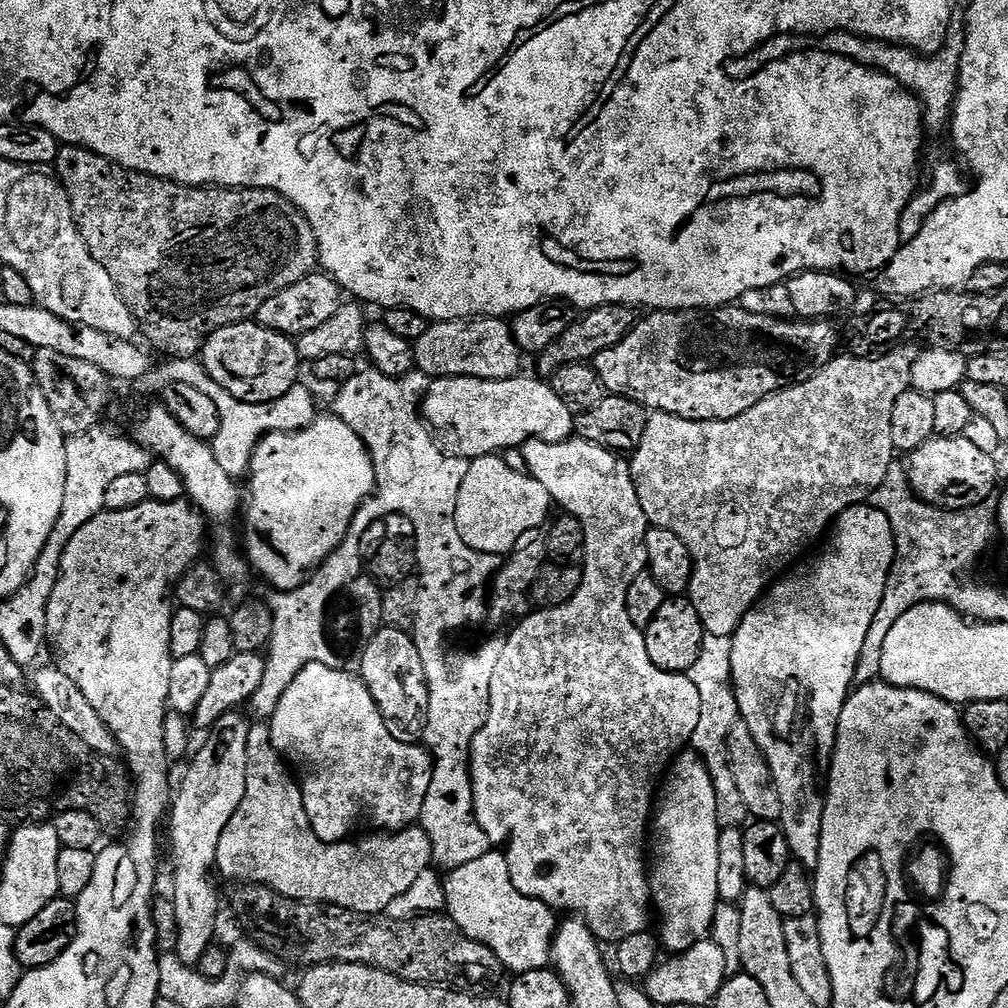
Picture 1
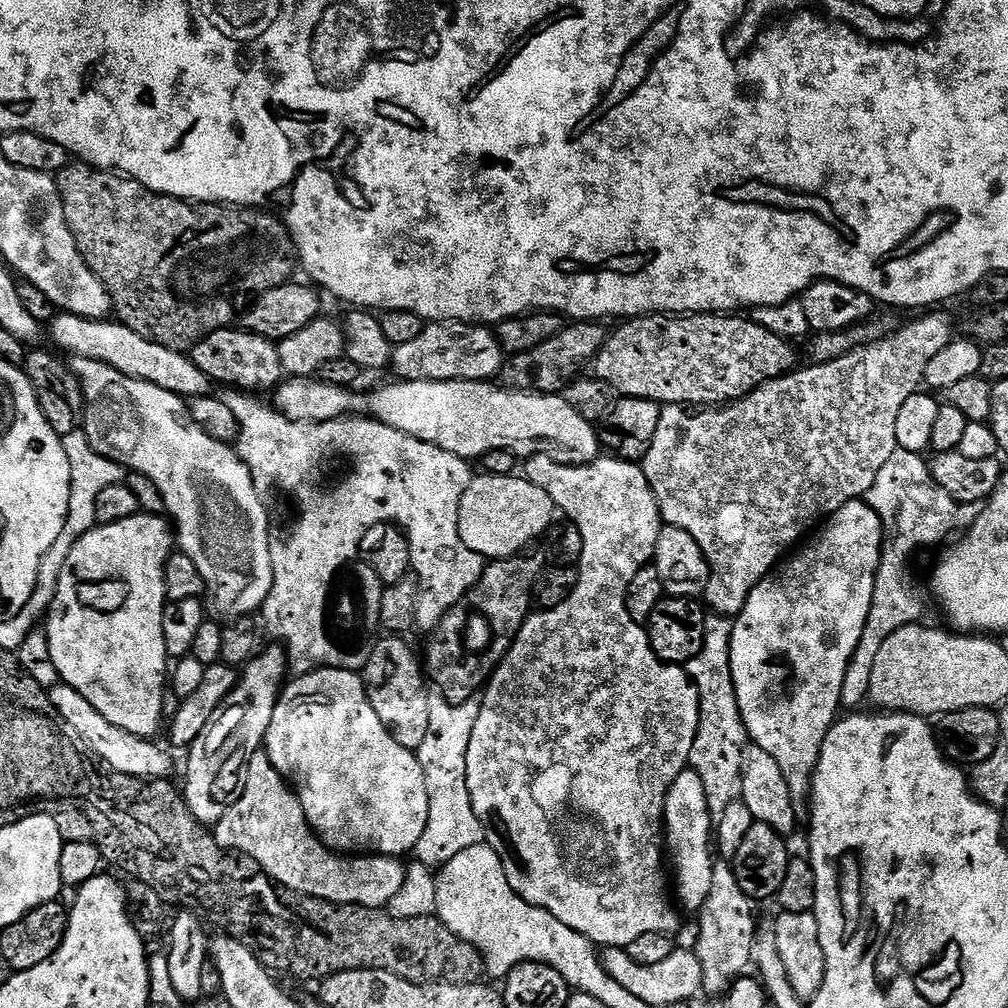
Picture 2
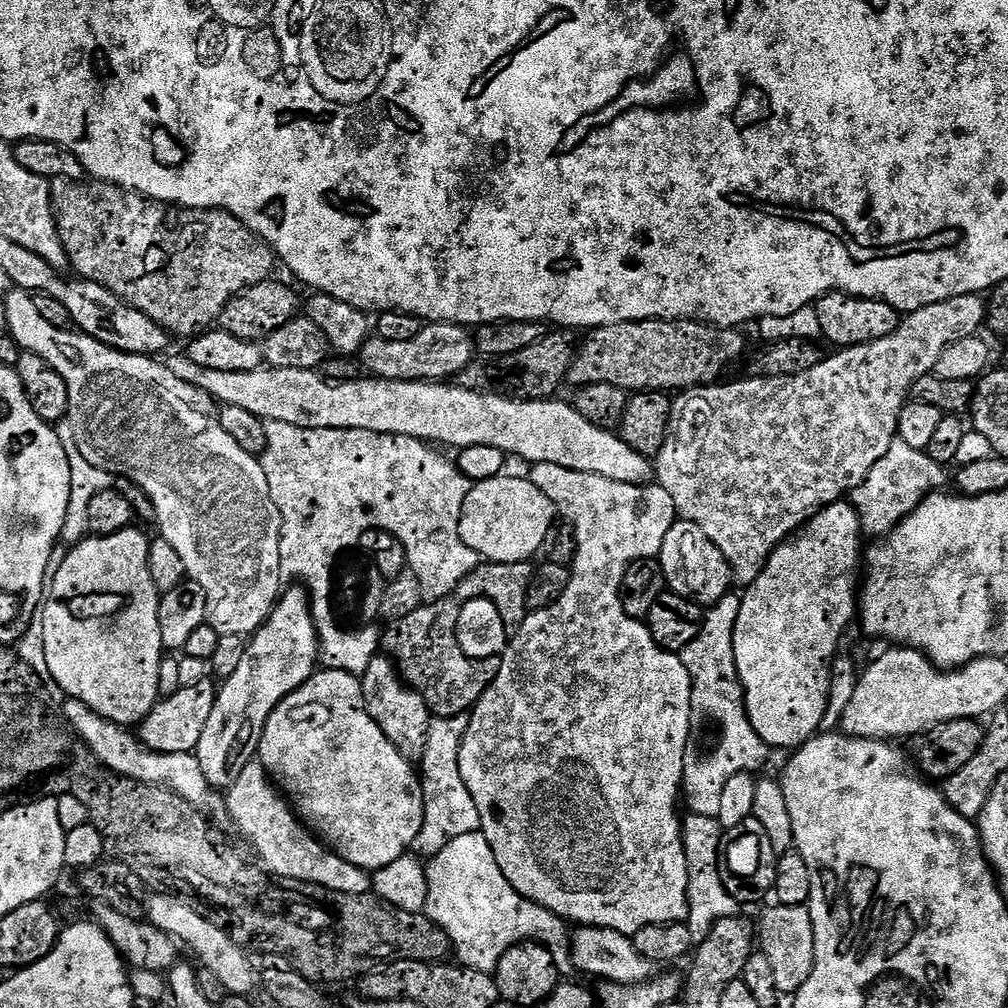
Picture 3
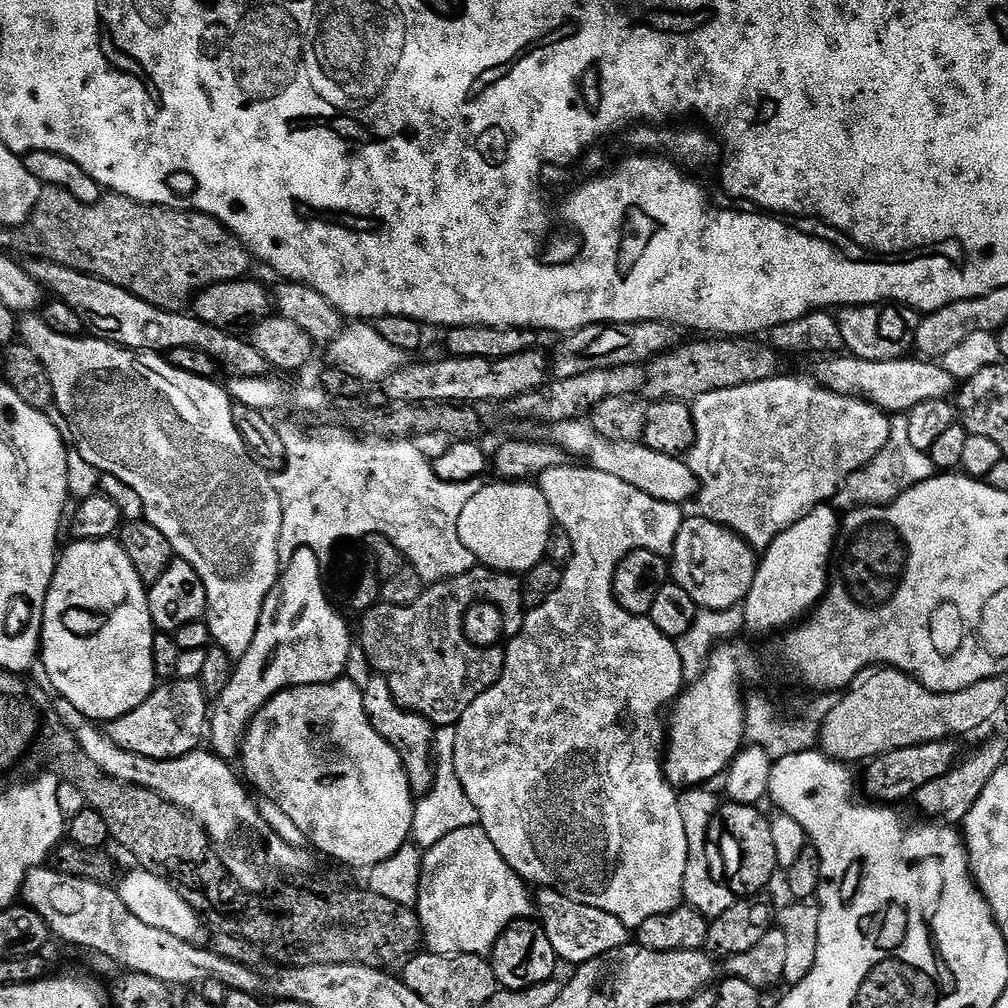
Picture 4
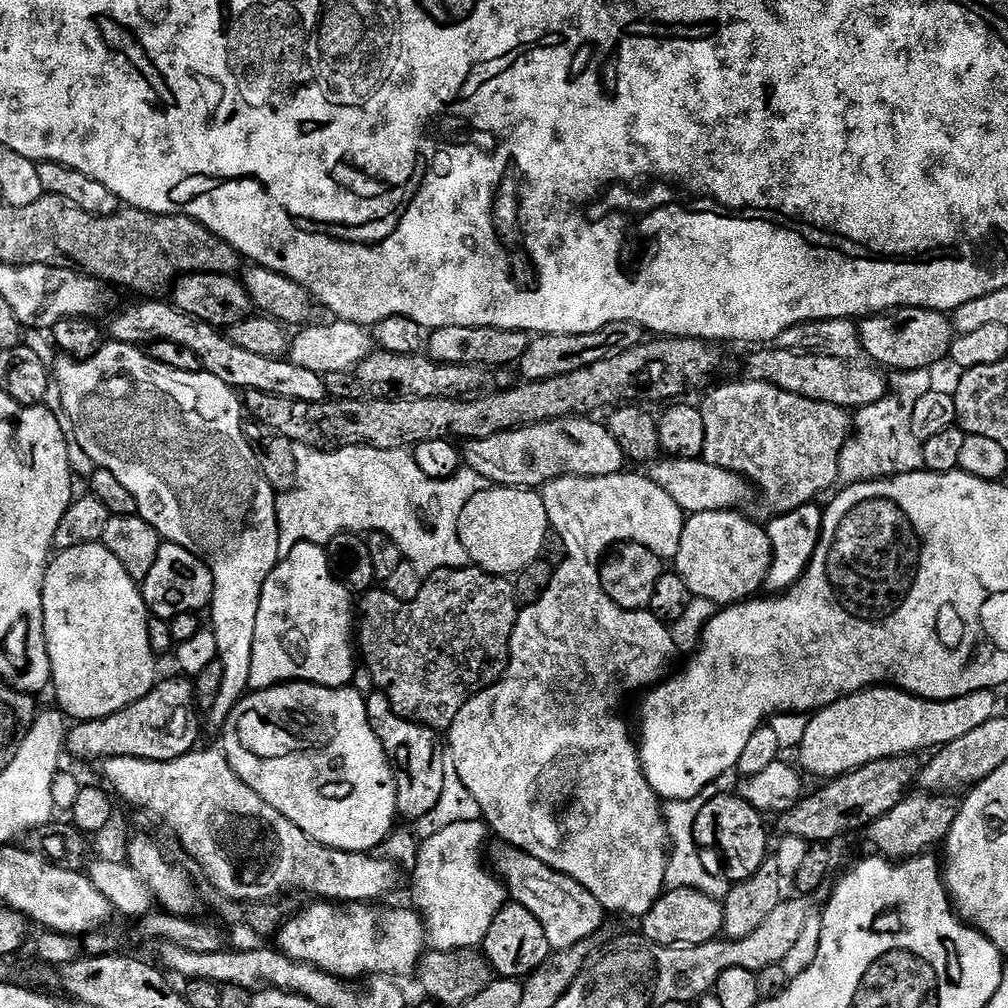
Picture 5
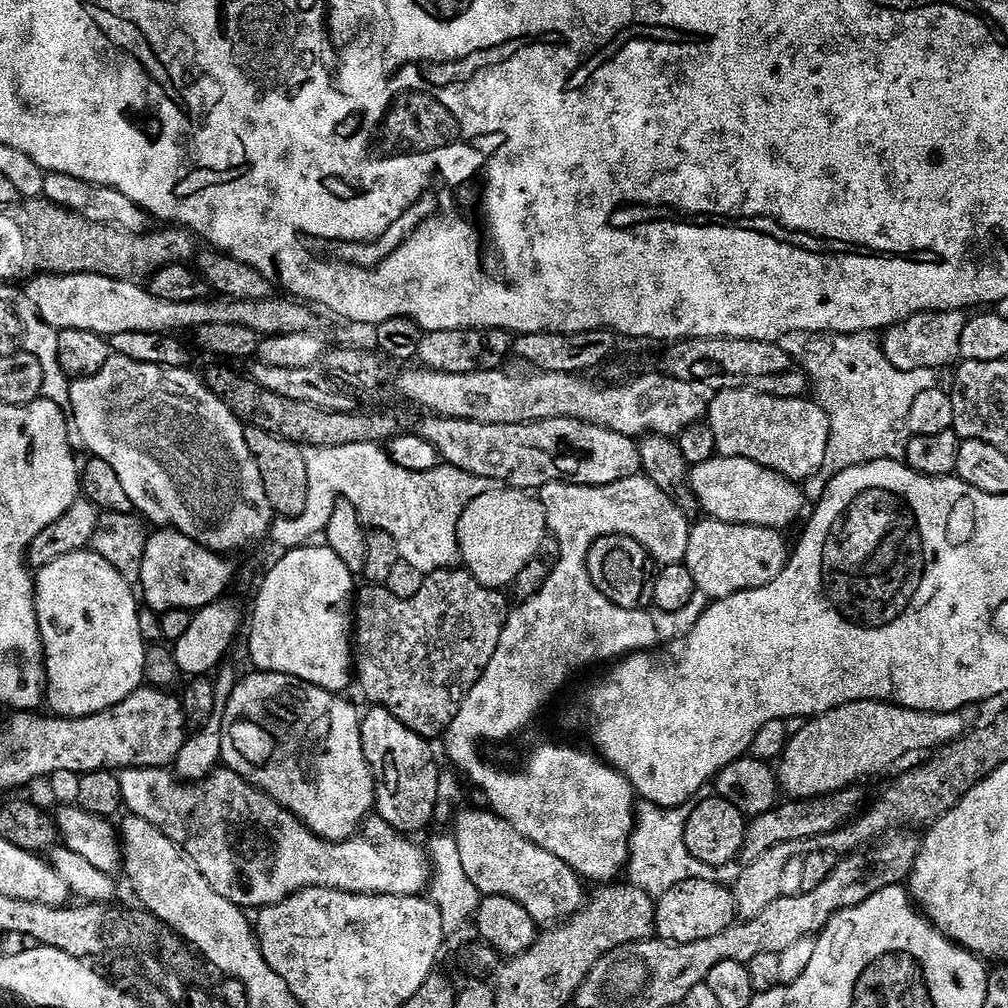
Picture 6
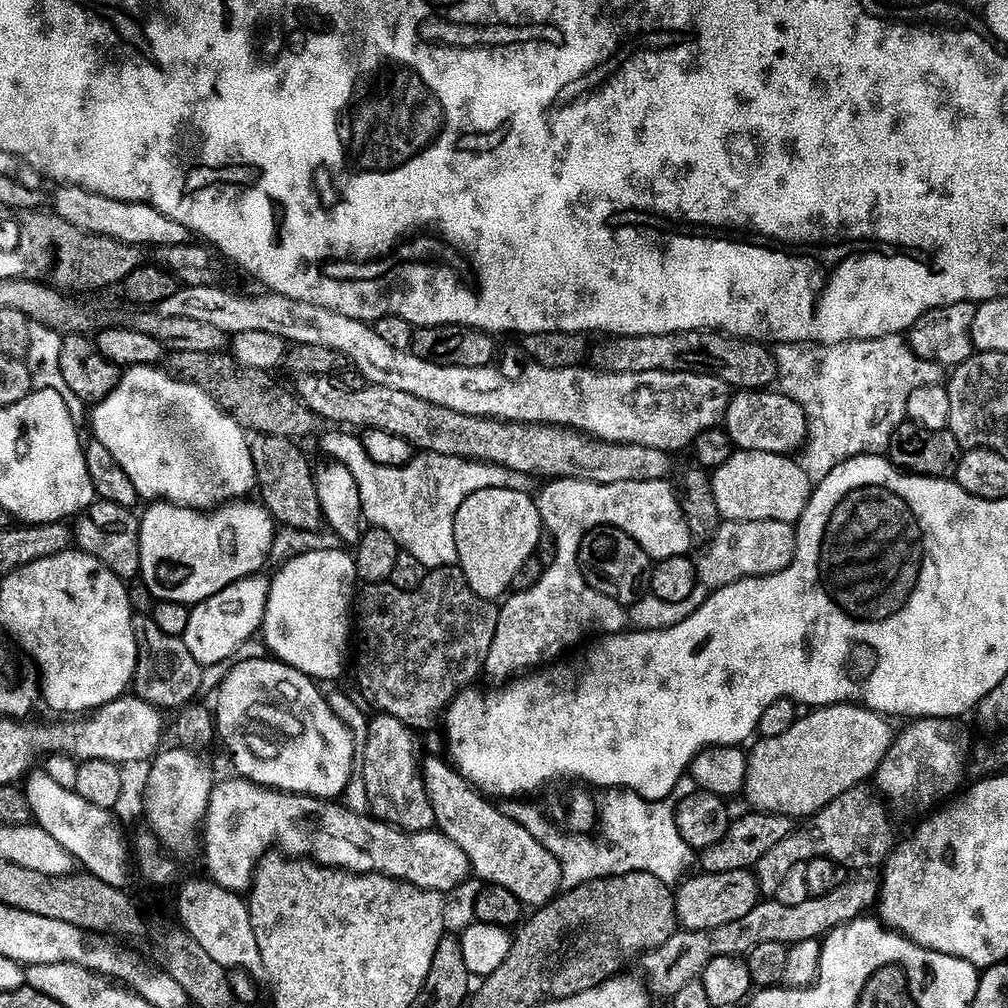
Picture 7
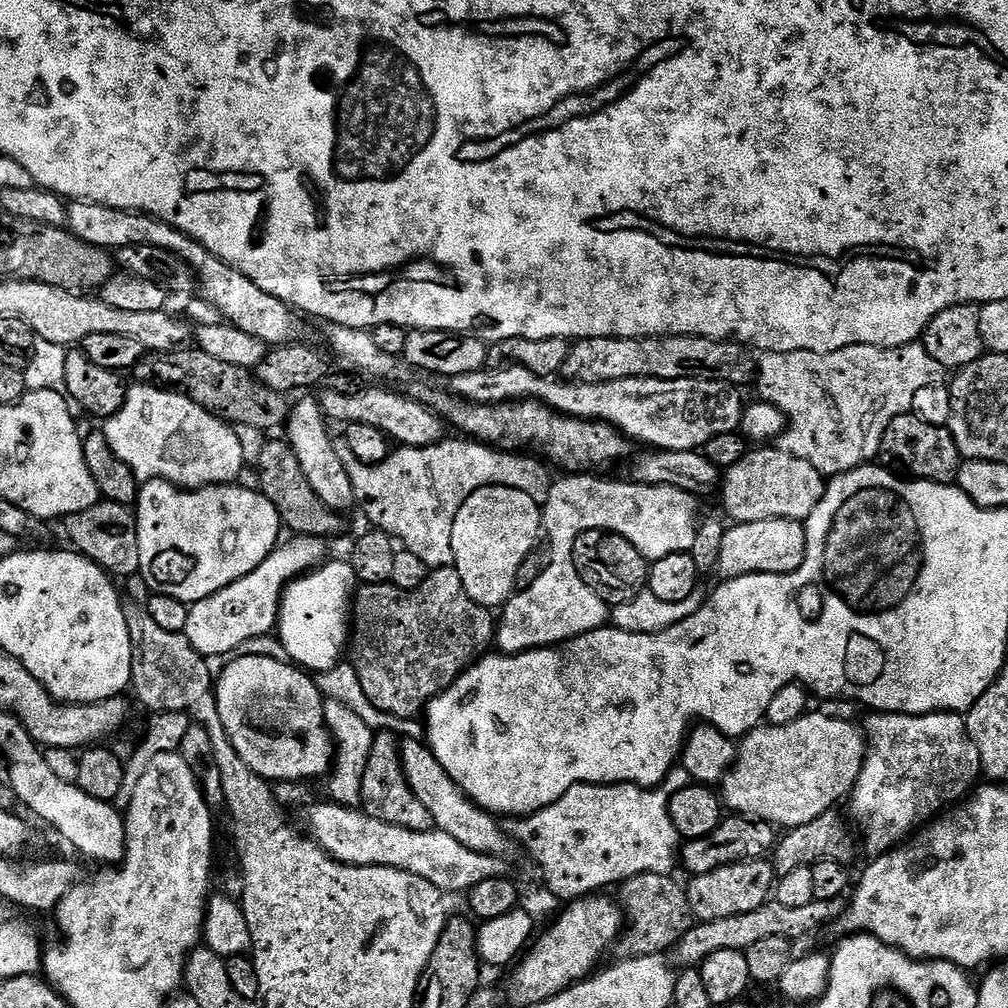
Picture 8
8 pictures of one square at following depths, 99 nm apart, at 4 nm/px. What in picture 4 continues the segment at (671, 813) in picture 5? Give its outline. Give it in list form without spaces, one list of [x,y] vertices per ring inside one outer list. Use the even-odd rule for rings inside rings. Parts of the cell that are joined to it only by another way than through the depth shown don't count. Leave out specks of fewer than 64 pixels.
[[[694,786],[678,794],[679,810],[682,815],[682,822],[685,823],[685,831],[687,838],[687,866],[686,878],[684,879],[684,899],[687,907],[698,910],[707,916],[709,921],[719,918],[722,914],[726,914],[726,910],[730,910],[730,906],[734,906],[738,897],[728,888],[727,883],[716,881],[716,876],[704,864],[699,864],[698,859],[706,852],[711,835],[711,826],[717,810],[720,808],[722,800],[710,791],[710,788],[702,786]]]

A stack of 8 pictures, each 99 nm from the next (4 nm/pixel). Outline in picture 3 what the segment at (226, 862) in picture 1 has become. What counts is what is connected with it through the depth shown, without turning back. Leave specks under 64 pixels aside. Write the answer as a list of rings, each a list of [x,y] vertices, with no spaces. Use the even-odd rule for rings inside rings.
[[[253,762],[242,770],[242,774],[238,774],[226,792],[226,812],[229,817],[232,815],[237,830],[256,847],[257,854],[264,859],[263,867],[273,877],[301,880],[351,896],[366,896],[372,892],[372,876],[329,850],[305,827],[289,801],[278,791],[263,764]]]

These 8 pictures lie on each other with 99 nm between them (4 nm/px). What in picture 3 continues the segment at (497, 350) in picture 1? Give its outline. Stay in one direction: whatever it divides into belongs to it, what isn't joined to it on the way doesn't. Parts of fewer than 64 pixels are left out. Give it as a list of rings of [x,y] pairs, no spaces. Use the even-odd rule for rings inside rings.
[[[428,322],[410,342],[392,342],[369,338],[364,344],[362,364],[373,377],[382,380],[451,381],[474,359],[474,336],[467,327],[458,324]]]

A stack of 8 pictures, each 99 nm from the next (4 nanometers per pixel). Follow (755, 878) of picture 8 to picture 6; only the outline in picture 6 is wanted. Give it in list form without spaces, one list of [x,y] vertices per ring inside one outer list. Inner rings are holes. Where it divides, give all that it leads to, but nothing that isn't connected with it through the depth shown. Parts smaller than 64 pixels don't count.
[[[687,880],[678,886],[670,886],[666,894],[656,900],[656,936],[670,944],[702,942],[702,938],[714,938],[731,924],[737,923],[734,894],[726,883],[716,880]]]

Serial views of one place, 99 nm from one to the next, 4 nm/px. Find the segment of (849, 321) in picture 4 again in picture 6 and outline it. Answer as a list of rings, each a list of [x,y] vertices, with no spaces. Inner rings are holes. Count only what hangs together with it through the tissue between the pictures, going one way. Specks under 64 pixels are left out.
[[[961,310],[949,312],[919,312],[907,320],[892,325],[882,336],[882,347],[890,366],[906,370],[951,369],[960,360],[962,330],[966,330],[969,317]]]

